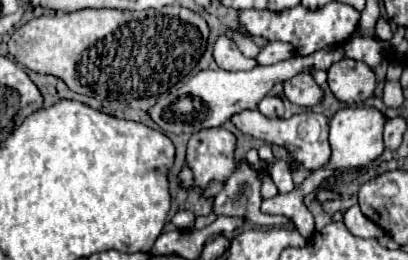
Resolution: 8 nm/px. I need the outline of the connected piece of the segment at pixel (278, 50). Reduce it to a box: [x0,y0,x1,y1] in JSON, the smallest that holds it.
[256,41,294,65]

